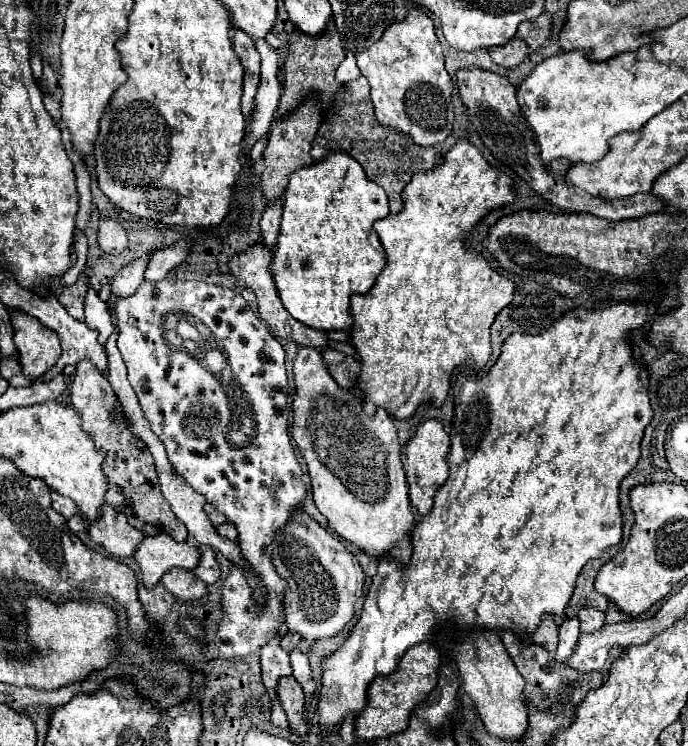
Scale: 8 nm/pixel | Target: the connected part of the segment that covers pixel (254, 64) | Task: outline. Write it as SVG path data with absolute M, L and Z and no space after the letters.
M240 29L232 33L234 41L232 47L244 67L244 93L242 93L242 113L250 117L250 111L254 111L254 95L260 83L260 55L254 47L254 41Z

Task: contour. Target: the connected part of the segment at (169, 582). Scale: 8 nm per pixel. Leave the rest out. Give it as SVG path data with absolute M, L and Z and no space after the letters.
M174 569L162 577L164 587L182 599L200 599L206 593L206 583L202 583L192 571L188 569Z

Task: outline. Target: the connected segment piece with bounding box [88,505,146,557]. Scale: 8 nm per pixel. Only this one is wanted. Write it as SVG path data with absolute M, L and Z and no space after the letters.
M110 505L104 507L102 519L88 527L88 533L94 543L102 545L114 557L132 557L138 541L146 537L142 531L130 527L126 515L118 513Z

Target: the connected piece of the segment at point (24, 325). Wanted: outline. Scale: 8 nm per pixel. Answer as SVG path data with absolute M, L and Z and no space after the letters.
M10 311L10 317L14 325L14 343L20 351L22 373L30 381L36 381L50 371L58 361L58 355L62 355L60 339L52 329L26 313Z

